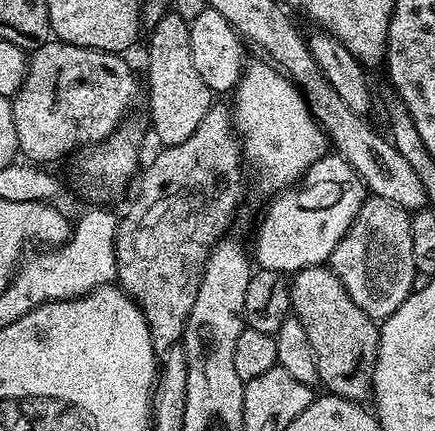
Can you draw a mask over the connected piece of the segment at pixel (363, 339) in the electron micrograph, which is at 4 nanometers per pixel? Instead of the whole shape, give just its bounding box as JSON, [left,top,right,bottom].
[291,264,379,402]

